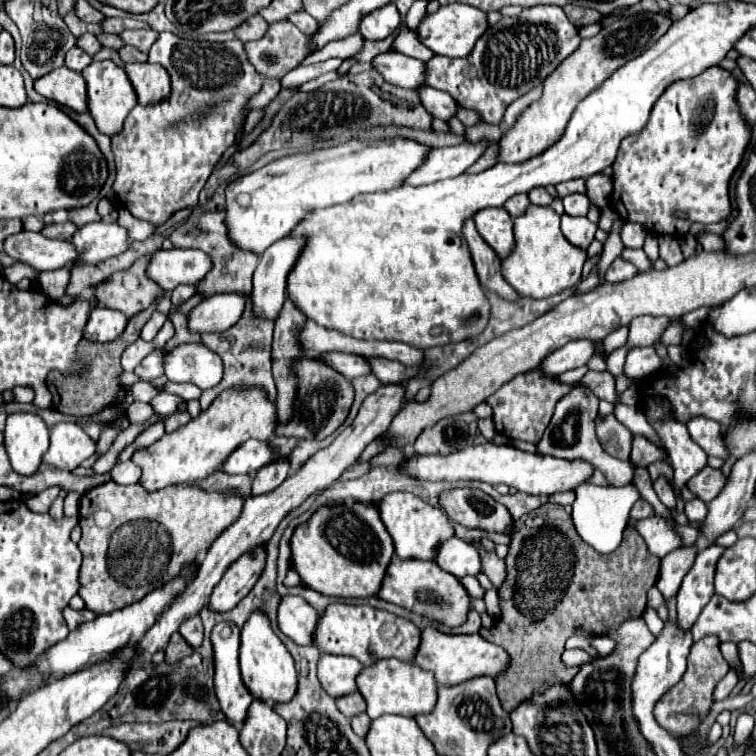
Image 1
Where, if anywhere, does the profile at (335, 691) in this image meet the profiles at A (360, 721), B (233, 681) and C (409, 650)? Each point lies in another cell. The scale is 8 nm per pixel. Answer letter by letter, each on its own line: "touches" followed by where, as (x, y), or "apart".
A: apart
B: apart
C: touches (346, 655)

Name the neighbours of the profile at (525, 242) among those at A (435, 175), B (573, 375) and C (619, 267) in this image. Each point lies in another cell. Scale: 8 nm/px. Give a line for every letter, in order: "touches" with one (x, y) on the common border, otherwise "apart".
A: apart
B: apart
C: apart

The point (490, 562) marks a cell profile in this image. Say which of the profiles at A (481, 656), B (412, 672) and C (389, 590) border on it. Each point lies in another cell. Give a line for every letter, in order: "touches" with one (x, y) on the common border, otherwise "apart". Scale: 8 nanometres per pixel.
A: apart
B: apart
C: apart

